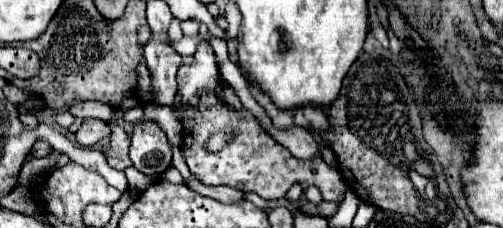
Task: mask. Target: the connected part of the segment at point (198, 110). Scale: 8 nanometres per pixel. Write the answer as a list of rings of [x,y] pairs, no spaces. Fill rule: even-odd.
[[[200,40],[192,64],[181,64],[176,80],[178,88],[172,108],[178,112],[182,122],[182,154],[190,172],[204,184],[226,184],[242,192],[256,192],[266,200],[276,200],[282,198],[294,182],[300,182],[302,188],[316,184],[324,200],[340,202],[344,198],[346,186],[338,170],[332,170],[322,158],[300,162],[284,146],[276,144],[268,132],[264,132],[256,118],[240,104],[234,90],[220,78],[214,50],[206,40]],[[226,126],[234,128],[234,140],[218,152],[208,152],[206,142],[210,136]]]

